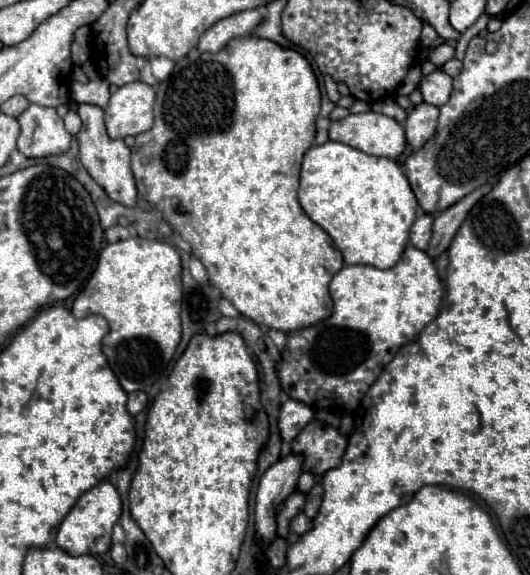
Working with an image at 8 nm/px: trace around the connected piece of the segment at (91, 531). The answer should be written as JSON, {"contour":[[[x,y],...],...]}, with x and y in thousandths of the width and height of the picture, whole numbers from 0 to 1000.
{"contour":[[[196,833],[185,843],[177,843],[174,850],[166,850],[162,857],[151,861],[151,868],[143,871],[143,878],[132,885],[132,892],[121,899],[121,906],[113,910],[109,930],[106,930],[106,948],[117,951],[121,958],[128,958],[132,965],[192,965],[208,955],[211,948],[211,917],[219,913],[223,899],[226,899],[226,861],[219,854],[219,847]]]}

